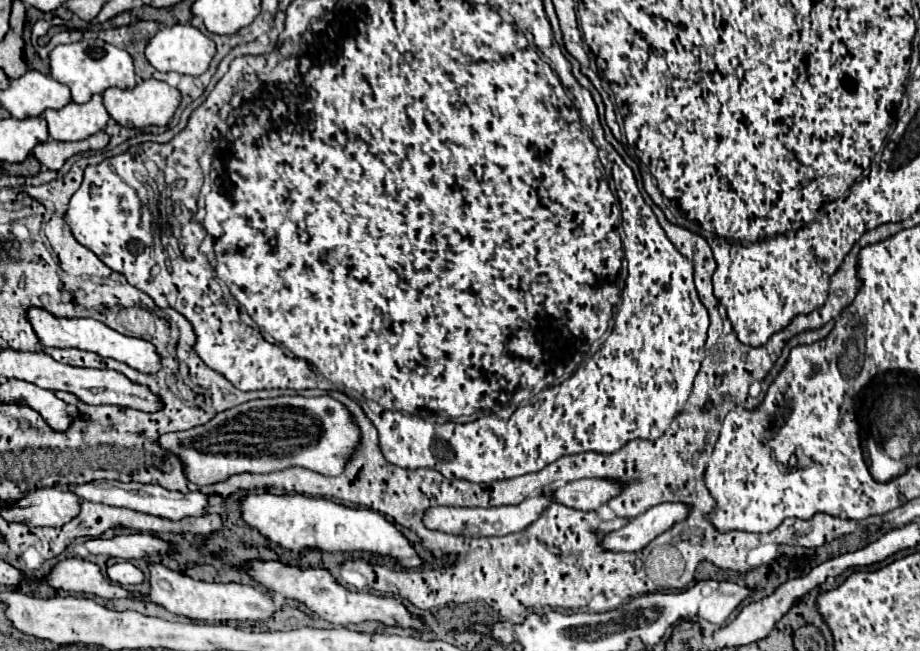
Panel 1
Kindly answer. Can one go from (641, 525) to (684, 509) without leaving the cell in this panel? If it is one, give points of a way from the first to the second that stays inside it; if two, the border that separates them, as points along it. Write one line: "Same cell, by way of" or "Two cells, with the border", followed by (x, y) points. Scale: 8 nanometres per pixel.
Same cell, by way of (658, 513)

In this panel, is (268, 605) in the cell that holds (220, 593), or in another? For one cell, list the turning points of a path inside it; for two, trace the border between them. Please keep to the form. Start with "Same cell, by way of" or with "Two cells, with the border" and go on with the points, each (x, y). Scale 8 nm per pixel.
Same cell, by way of (244, 597)

